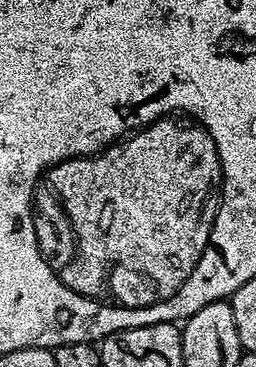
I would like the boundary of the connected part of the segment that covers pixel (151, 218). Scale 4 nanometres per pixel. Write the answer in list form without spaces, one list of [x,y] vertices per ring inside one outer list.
[[[169,116],[152,122],[144,129],[135,131],[118,142],[106,147],[98,154],[87,156],[69,156],[63,162],[48,167],[39,182],[36,183],[32,195],[32,223],[38,240],[40,255],[47,260],[49,268],[57,274],[74,292],[87,298],[107,300],[118,306],[152,306],[155,302],[166,300],[186,284],[186,276],[194,272],[202,252],[207,248],[210,240],[212,225],[216,219],[216,208],[220,205],[222,193],[222,175],[220,172],[220,158],[216,142],[210,132],[199,122],[188,116]]]

